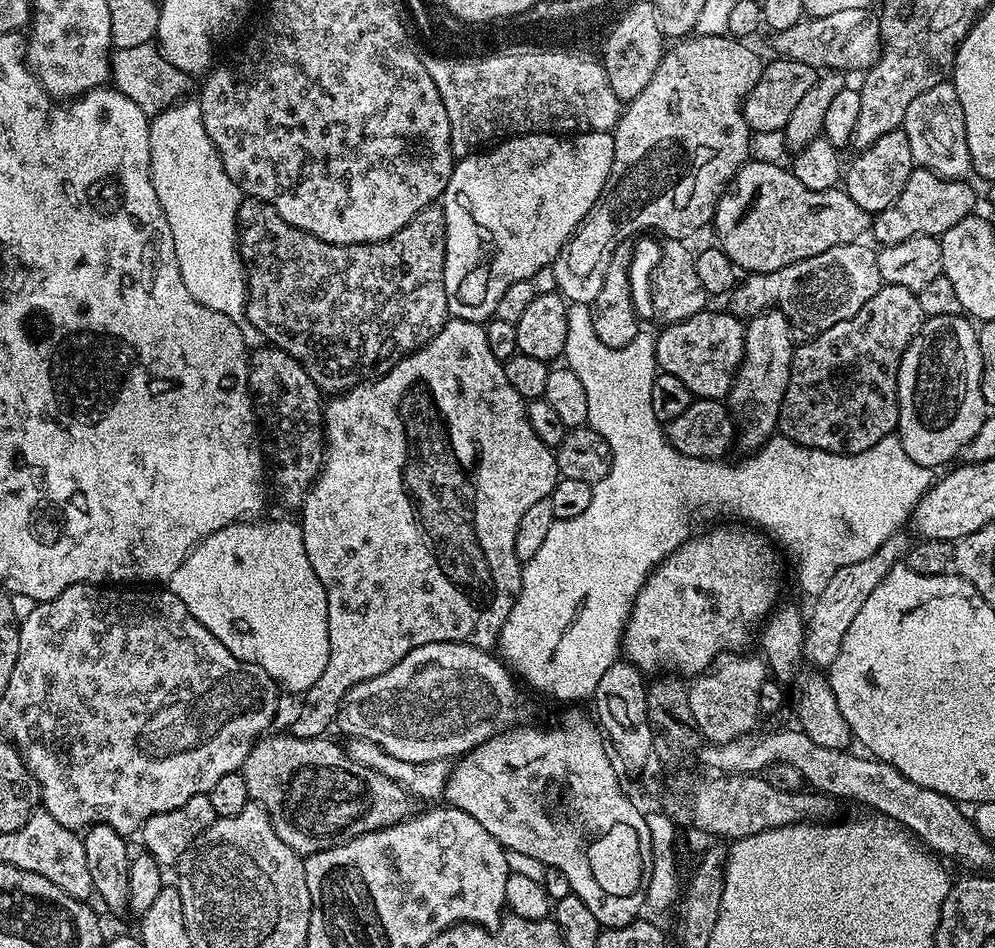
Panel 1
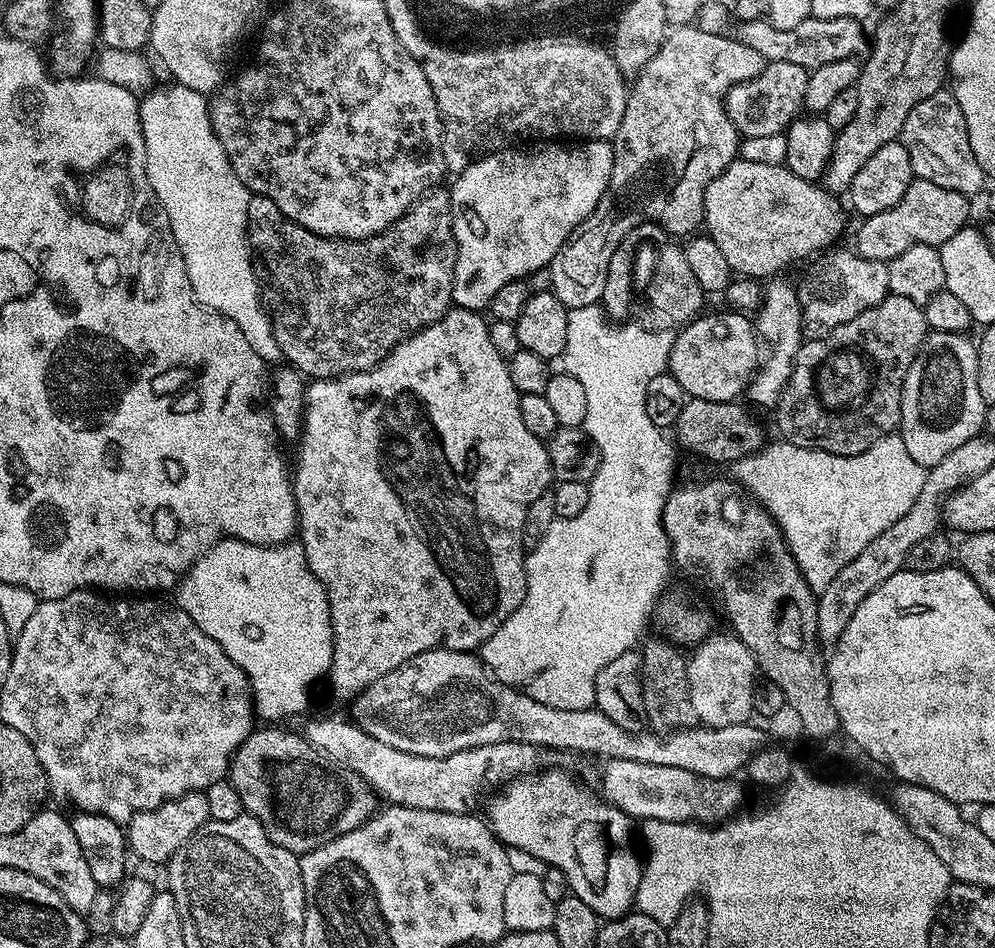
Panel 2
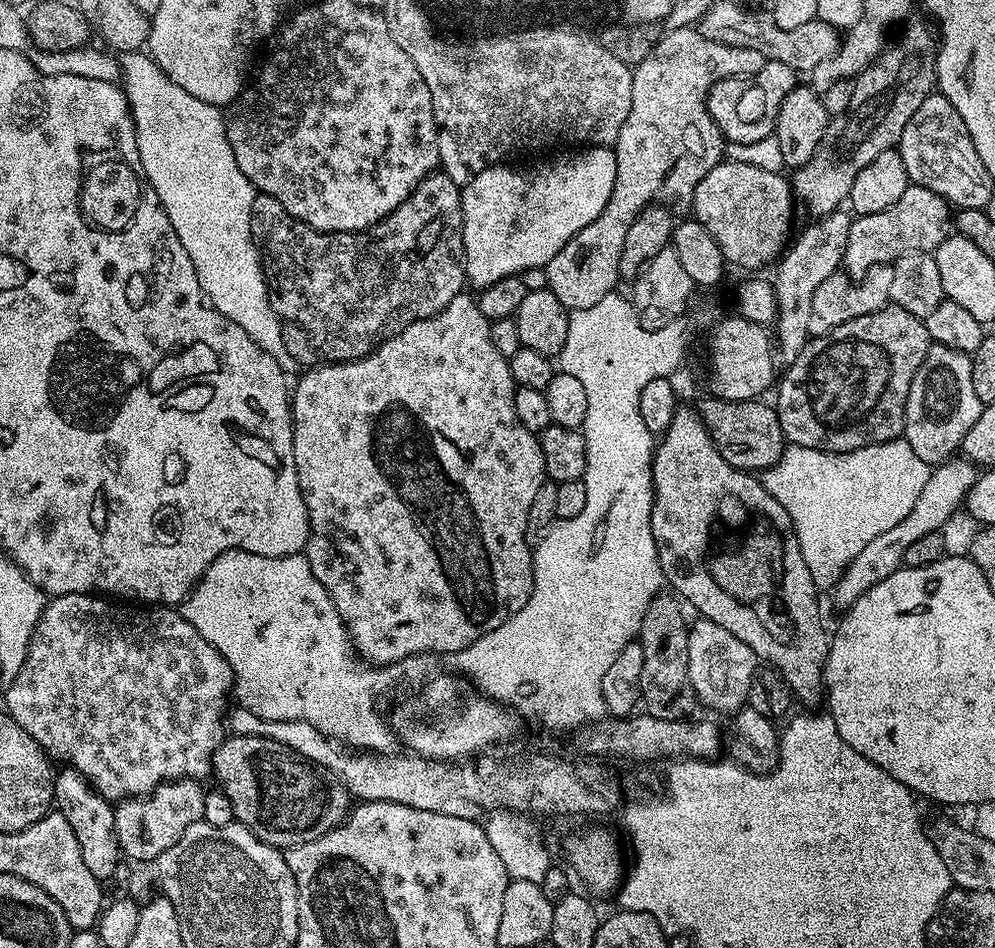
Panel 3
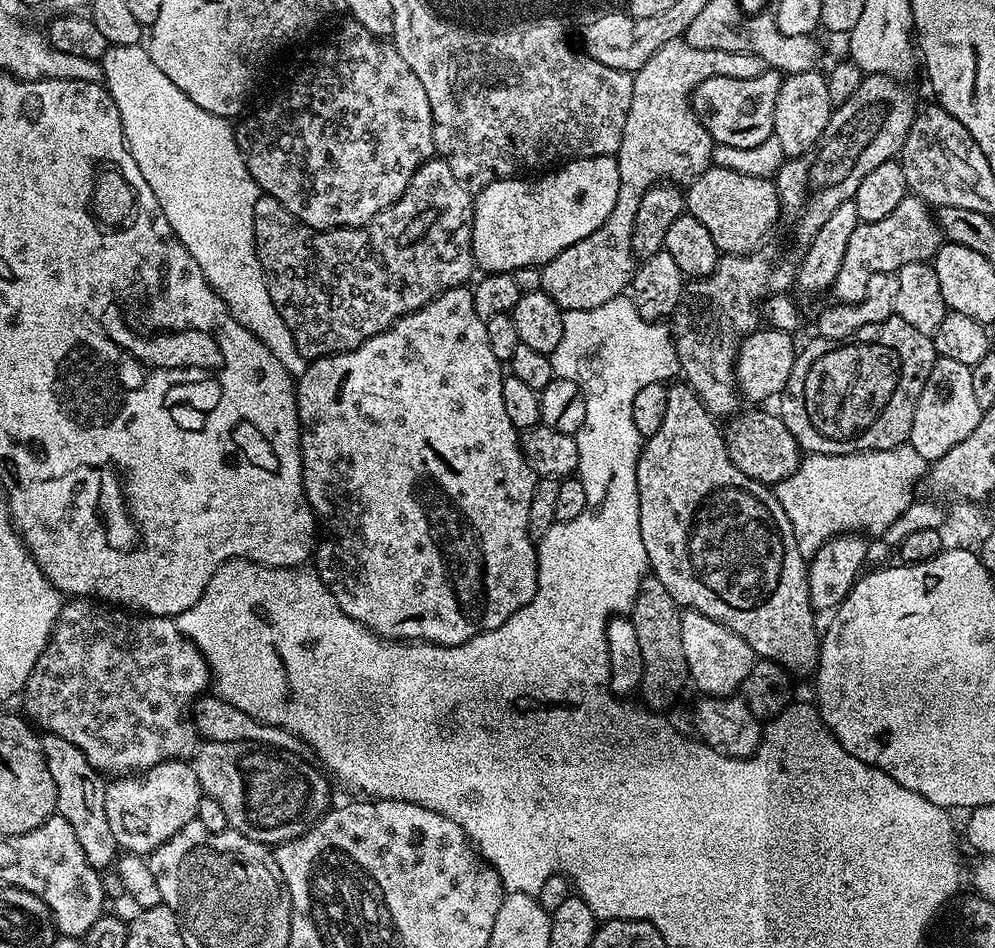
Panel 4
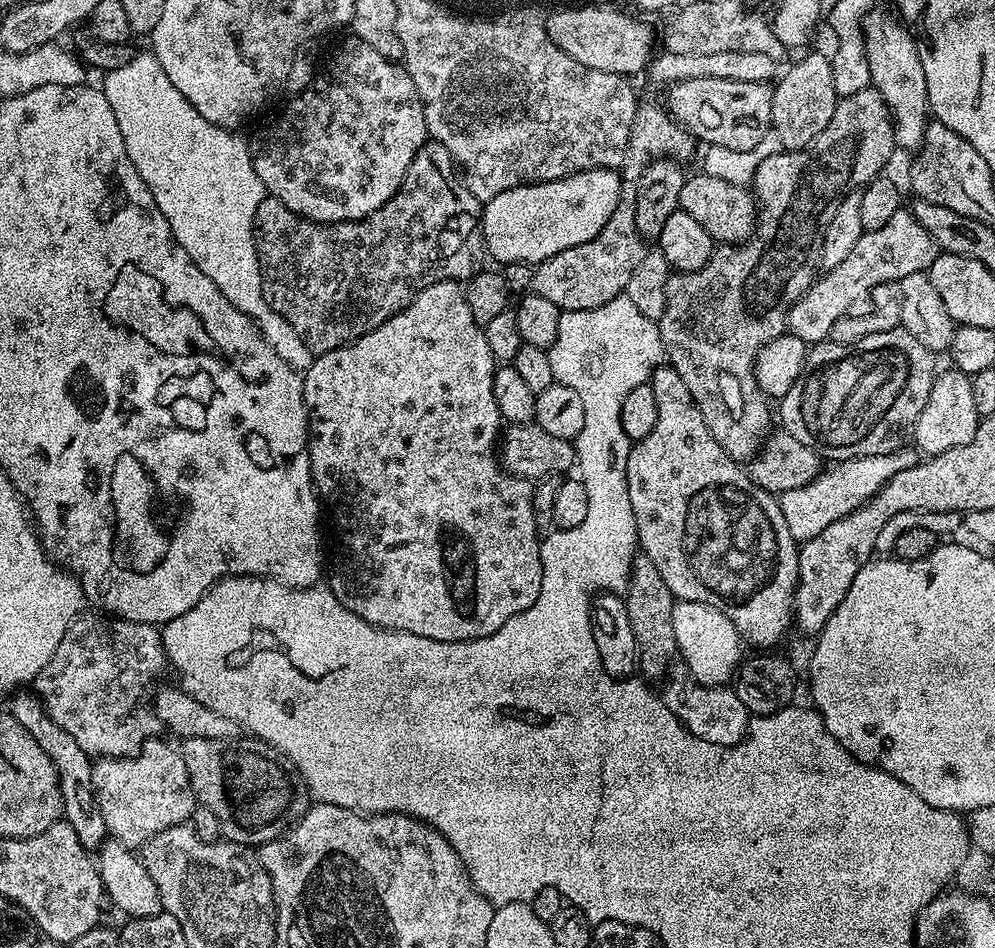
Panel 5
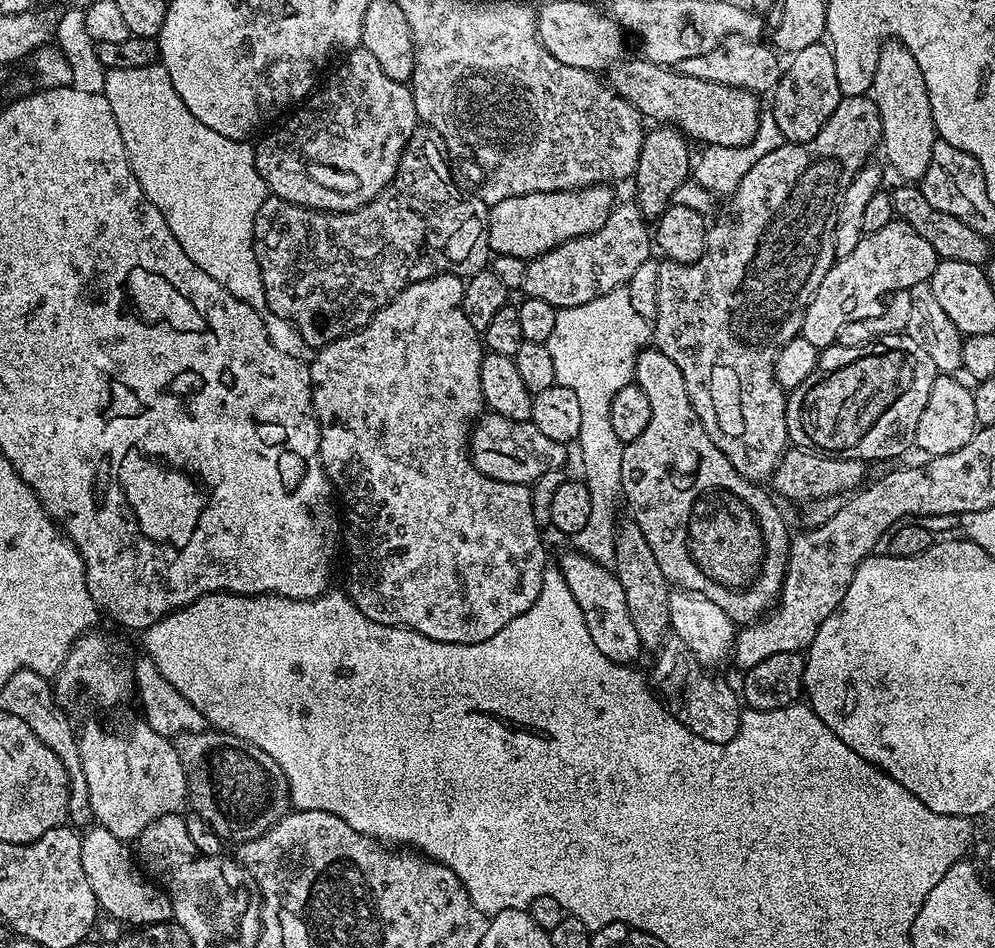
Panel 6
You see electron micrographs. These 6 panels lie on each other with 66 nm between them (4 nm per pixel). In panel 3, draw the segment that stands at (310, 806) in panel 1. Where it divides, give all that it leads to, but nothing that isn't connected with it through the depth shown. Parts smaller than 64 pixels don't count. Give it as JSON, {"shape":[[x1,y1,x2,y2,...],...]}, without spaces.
{"shape":[[229,735,218,750,214,750,210,776,216,779,215,787,230,798,236,820,245,824,259,840,281,850,290,849,295,844,314,842,340,825,350,811,349,793,339,783,331,784,327,780,329,777,316,765,290,750,290,746,282,746,282,742,274,742,270,738]]}

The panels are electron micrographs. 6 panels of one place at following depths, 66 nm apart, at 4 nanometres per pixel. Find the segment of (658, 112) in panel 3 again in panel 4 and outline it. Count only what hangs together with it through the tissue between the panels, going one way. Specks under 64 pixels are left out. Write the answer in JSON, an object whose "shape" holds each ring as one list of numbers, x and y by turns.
{"shape":[[683,38,666,42,662,50,642,66,642,70,634,73,632,78,632,97,630,98,630,114,626,114,626,130,622,130,622,142,616,151,618,162,618,202,614,202,614,210,610,210,610,218,594,230,582,242,574,242,562,254,554,257,549,264,540,268,542,274,542,290,559,308,565,312,574,310,594,310,602,306,602,302,610,302,621,295,632,283,634,257,630,248,630,234,634,226,634,214,638,210,638,202,642,202,642,194,661,182,671,182,677,186,687,185,697,176,703,174,712,164,714,141,702,126,702,122,692,113,691,94,699,84,711,76,757,76,766,70,766,65,756,56,726,50,698,50,690,46]]}

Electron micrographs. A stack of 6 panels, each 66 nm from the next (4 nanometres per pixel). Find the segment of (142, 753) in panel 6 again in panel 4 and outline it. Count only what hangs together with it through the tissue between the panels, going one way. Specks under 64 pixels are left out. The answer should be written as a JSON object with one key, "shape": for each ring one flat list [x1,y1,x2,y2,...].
{"shape":[[187,759,163,760,158,766,149,768,147,772,125,774,107,781,104,789,106,819,110,822,110,830,114,834,117,845,125,853,147,854,153,852,158,846,162,846,162,842,174,838,174,834,178,834,182,826,196,819,201,795,200,783]]}

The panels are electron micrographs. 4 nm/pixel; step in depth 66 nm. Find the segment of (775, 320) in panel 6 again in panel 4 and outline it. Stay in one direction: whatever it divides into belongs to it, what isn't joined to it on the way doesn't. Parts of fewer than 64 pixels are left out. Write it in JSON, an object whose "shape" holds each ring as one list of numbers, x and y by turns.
{"shape":[[865,75,854,94,850,94,846,102,833,107,830,122,826,122,822,138,818,138,812,149,801,156,785,159,783,166,776,171,774,183,780,199,778,228,784,231,788,239,788,249,780,244,764,242,755,251,744,255,724,254,710,275,698,276,685,283,676,311,670,317,672,345,678,354,683,379,695,390,711,416,728,418,737,411,736,354,740,351,740,341,748,333,757,331,760,312,756,309,756,303,787,293,787,288,791,289,795,285,798,257,810,246,810,242,814,242,814,234,822,230,826,218,830,218,830,214,834,214,842,202,855,197,858,185,862,183,862,178,866,178,866,174,870,174,870,170,882,166,882,162,899,157,916,113,917,109,912,108,911,94,892,77]]}

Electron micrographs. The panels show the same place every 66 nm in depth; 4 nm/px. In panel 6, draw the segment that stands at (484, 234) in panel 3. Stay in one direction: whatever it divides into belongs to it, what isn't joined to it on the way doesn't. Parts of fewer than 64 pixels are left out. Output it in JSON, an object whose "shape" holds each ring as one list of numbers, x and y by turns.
{"shape":[[592,184,575,192,543,192,506,198,506,202,491,205,488,213,488,247,495,255,510,254,529,261,567,240,589,236,598,231,612,213,612,190,606,184]]}

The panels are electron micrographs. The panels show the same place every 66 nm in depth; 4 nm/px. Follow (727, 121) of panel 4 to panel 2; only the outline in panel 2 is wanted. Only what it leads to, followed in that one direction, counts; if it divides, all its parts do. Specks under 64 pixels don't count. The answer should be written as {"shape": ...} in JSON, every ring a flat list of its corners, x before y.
{"shape":[[770,60,752,80,730,89,724,95,724,109,741,137,762,138,765,134,783,133,804,108,808,74,809,69,794,66,794,62]]}

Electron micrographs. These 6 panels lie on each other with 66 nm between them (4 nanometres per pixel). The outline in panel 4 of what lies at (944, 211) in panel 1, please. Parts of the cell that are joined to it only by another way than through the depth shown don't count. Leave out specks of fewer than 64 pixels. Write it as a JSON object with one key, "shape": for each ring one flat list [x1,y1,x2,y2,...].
{"shape":[[904,196,886,218,878,218,878,222,861,222,854,234,850,234,850,246,846,246,846,258,842,258,834,285,835,299,842,304,857,304,867,294,868,283,874,274,895,274,910,262,931,261,941,243,940,225,936,223,930,205,920,196]]}

